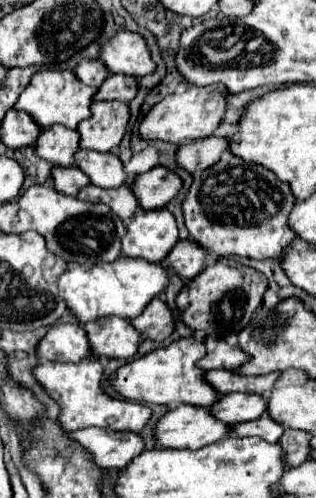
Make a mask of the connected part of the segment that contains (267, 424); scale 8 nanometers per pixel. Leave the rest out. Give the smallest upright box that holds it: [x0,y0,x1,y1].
[231,415,283,443]

